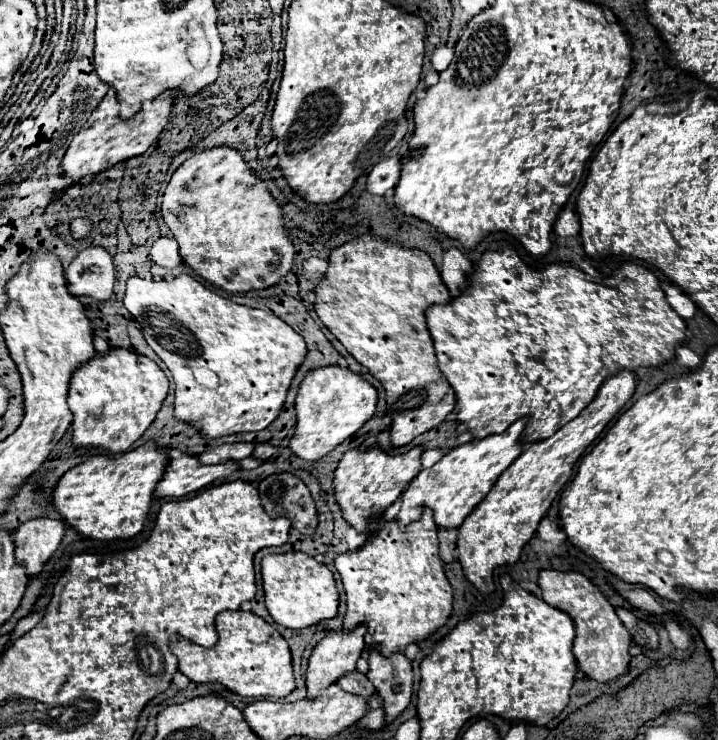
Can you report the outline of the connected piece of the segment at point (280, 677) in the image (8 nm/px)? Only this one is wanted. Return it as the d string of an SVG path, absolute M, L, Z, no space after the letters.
M225 610L217 616L217 634L219 640L211 648L197 646L195 642L189 642L187 638L173 638L171 652L179 658L179 670L193 682L219 682L225 688L237 692L239 696L273 696L273 698L285 698L295 688L293 678L293 666L291 666L291 650L285 642L285 638L261 616L253 612L243 610Z

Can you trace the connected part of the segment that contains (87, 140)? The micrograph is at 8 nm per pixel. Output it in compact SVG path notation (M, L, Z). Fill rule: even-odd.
M109 88L109 92L105 94L105 100L101 100L97 110L91 112L89 120L77 132L71 146L67 148L61 162L61 172L73 178L73 182L79 182L81 178L107 170L117 162L143 154L157 140L159 132L165 128L171 106L173 106L173 98L175 98L173 90L165 90L161 98L155 98L153 102L143 102L141 110L133 118L123 120L119 118L119 112L117 112L117 94L113 94L113 88Z

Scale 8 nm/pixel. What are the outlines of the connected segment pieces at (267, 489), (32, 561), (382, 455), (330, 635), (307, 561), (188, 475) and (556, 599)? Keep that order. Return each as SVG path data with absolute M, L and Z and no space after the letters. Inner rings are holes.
M289 472L271 474L261 480L259 496L271 516L285 516L301 534L313 534L317 528L317 510L309 488L301 478Z
M33 518L23 522L15 532L15 556L23 562L27 576L37 576L43 564L59 548L59 542L65 534L65 524L51 518Z
M379 446L349 448L335 470L335 498L341 506L343 518L357 530L369 532L369 518L385 512L407 488L407 484L421 472L423 446L415 446L405 454L389 454Z
M365 626L353 630L329 630L313 648L307 666L307 696L315 698L323 688L337 682L345 672L355 670L357 658L365 650Z
M303 552L269 554L261 560L265 604L273 620L285 628L307 628L337 614L339 592L335 578L325 564Z
M169 450L169 468L157 484L155 496L181 498L201 490L203 486L213 484L219 478L229 478L239 470L241 468L237 460L227 460L221 464L201 464L199 458L191 454L185 454L181 450Z
M541 570L539 572L539 588L543 594L543 600L551 606L567 612L575 622L575 642L573 642L573 654L577 660L577 666L593 680L609 682L617 676L621 676L629 666L629 646L631 636L625 628L625 624L615 614L615 608L609 604L605 594L581 572L569 570Z

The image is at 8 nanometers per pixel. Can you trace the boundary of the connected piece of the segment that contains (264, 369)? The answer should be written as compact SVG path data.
M189 274L173 280L151 280L131 276L123 298L149 346L167 364L175 380L175 418L199 426L207 438L235 432L257 432L267 428L283 408L295 370L307 354L305 340L271 312L241 306L223 298Z

